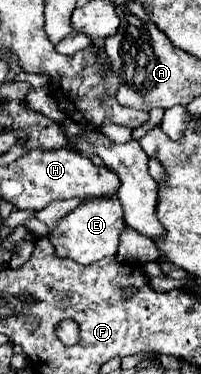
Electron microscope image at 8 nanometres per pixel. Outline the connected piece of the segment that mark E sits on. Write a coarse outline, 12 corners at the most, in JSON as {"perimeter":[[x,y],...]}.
{"perimeter":[[87,199],[55,223],[55,255],[89,265],[117,253],[119,199]]}

